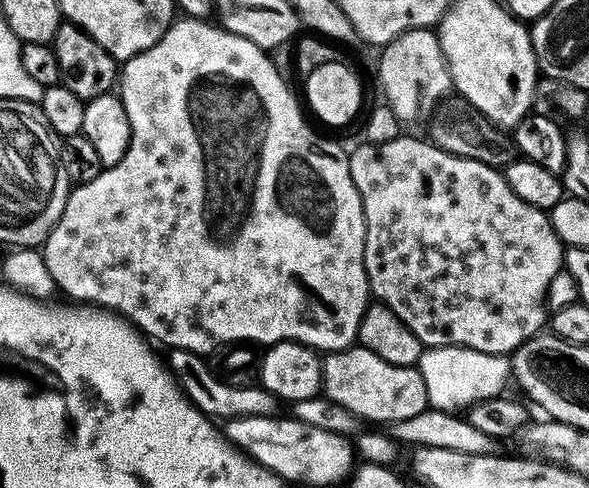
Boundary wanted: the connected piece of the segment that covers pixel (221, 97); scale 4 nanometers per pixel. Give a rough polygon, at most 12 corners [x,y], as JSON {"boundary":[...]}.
{"boundary":[[177,18],[53,284],[168,349],[353,346],[346,151]]}

